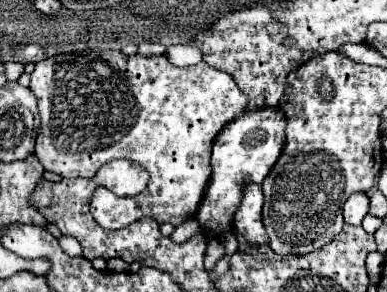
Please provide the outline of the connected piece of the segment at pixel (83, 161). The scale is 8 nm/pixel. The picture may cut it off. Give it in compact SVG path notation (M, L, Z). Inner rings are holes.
M91 49L67 55L55 55L35 65L31 73L31 91L37 95L41 129L35 143L35 155L45 171L61 177L93 179L101 165L125 157L143 165L151 179L145 193L135 197L117 197L105 187L97 187L91 199L91 213L103 229L123 229L141 217L151 217L159 225L181 225L197 213L207 181L211 177L211 145L217 133L247 111L247 97L239 91L229 73L211 69L205 61L191 67L175 67L165 55L123 55L117 49Z

